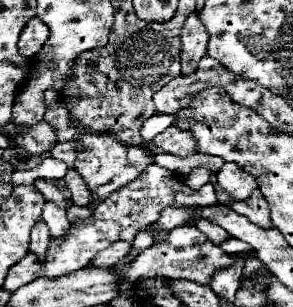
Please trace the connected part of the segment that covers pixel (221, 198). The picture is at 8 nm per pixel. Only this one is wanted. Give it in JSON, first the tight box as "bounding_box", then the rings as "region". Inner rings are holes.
{"bounding_box":[216,186,272,228],"region":[[[216,186],[216,194],[218,194],[218,202],[228,204],[238,214],[244,214],[256,226],[260,226],[260,228],[272,228],[270,214],[268,214],[270,208],[268,208],[268,202],[264,200],[264,196],[260,194],[260,190],[256,190],[250,198],[242,200],[242,202],[232,200],[228,194],[224,194],[224,190],[220,190],[220,186]]]}

